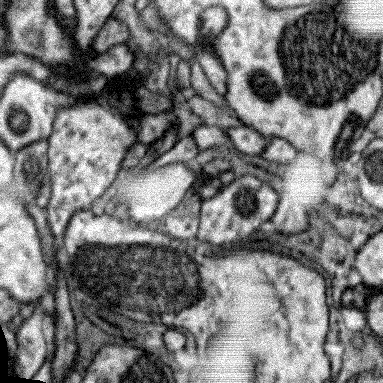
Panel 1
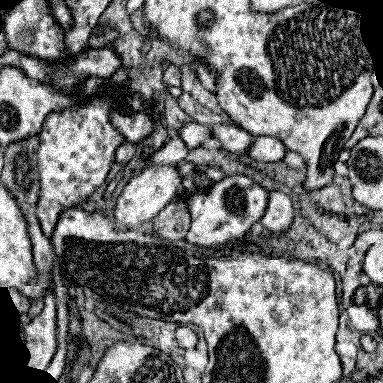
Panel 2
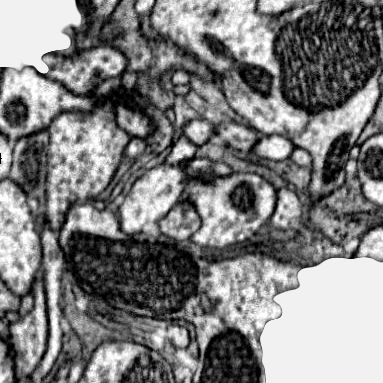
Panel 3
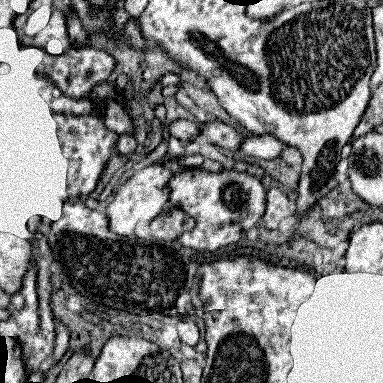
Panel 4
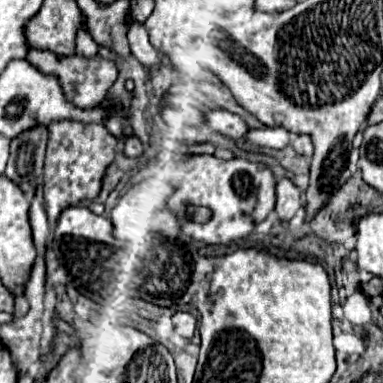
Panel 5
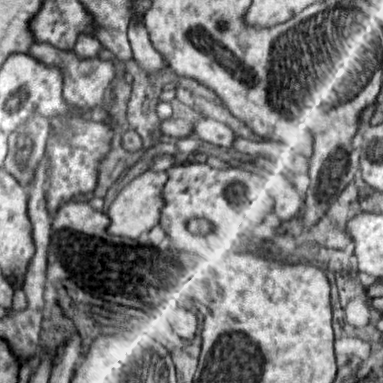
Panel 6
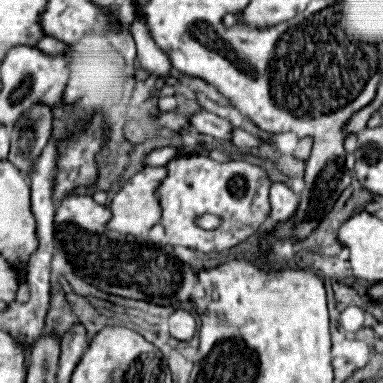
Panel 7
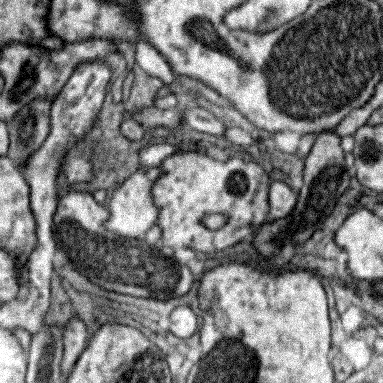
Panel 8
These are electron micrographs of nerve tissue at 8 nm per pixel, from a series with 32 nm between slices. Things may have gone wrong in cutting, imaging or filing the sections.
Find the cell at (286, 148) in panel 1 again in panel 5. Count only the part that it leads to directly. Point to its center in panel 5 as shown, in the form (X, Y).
(277, 139)

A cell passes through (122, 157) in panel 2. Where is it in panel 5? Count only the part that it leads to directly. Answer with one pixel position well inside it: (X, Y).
(132, 146)

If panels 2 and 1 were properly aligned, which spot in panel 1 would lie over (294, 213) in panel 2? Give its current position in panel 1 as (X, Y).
(304, 213)

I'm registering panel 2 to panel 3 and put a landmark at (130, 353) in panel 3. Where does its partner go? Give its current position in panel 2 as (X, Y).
(140, 353)

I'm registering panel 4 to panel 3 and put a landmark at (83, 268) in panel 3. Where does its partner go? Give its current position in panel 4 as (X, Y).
(74, 269)

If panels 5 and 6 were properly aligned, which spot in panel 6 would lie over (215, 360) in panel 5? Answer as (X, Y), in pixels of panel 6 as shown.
(216, 363)

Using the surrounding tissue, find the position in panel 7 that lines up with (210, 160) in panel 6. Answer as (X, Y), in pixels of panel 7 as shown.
(214, 156)

